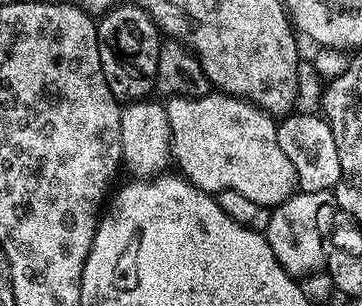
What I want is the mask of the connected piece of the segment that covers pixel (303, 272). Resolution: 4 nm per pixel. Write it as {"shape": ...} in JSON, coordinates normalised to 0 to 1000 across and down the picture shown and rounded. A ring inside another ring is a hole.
{"shape":[[[820,624],[782,667],[751,683],[751,709],[740,729],[740,801],[757,817],[773,866],[796,886],[798,902],[831,908],[851,902],[862,876],[892,879],[901,863],[901,771],[884,761],[884,676],[914,670],[923,641],[917,627],[834,627]]]}

